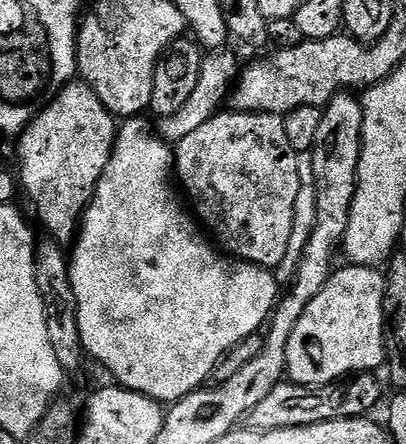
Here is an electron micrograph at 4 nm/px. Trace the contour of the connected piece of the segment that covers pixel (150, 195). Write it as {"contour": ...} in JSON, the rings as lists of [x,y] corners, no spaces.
{"contour":[[[144,116],[129,118],[119,127],[116,147],[112,149],[110,160],[102,172],[99,184],[96,185],[96,195],[84,211],[78,237],[71,247],[73,250],[70,250],[70,280],[74,284],[74,296],[78,300],[78,332],[82,336],[85,351],[91,357],[93,354],[124,389],[155,398],[161,404],[171,404],[201,389],[211,379],[213,370],[224,355],[240,341],[257,333],[269,321],[278,301],[278,279],[271,269],[225,256],[211,241],[208,243],[204,239],[205,231],[198,225],[197,219],[191,213],[188,215],[183,204],[176,199],[173,147],[158,137],[153,123],[151,126],[146,119]]]}

